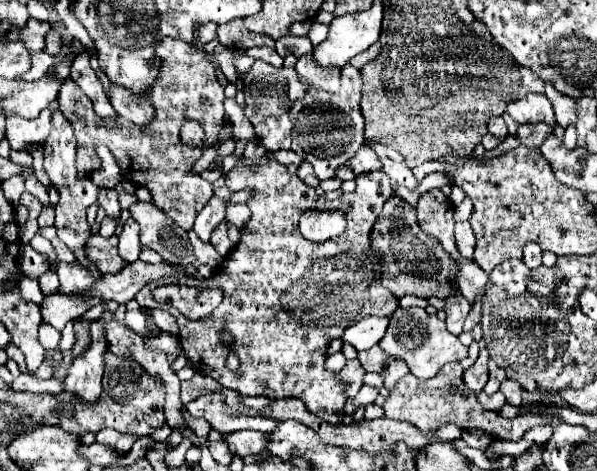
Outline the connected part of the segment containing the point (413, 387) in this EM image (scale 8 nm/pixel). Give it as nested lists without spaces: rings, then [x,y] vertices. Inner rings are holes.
[[[446,364],[430,380],[418,380],[412,374],[406,374],[396,384],[396,388],[390,390],[390,396],[386,398],[386,402],[382,406],[384,418],[410,422],[410,424],[414,424],[418,428],[426,428],[426,430],[436,430],[442,424],[454,422],[460,428],[482,428],[482,430],[486,430],[488,434],[492,434],[494,438],[500,438],[500,440],[520,440],[530,428],[540,426],[540,424],[552,424],[556,420],[556,416],[548,408],[544,408],[544,410],[524,410],[512,420],[502,418],[496,412],[484,410],[478,404],[476,394],[462,384],[462,372],[464,372],[464,368],[460,364]]]

